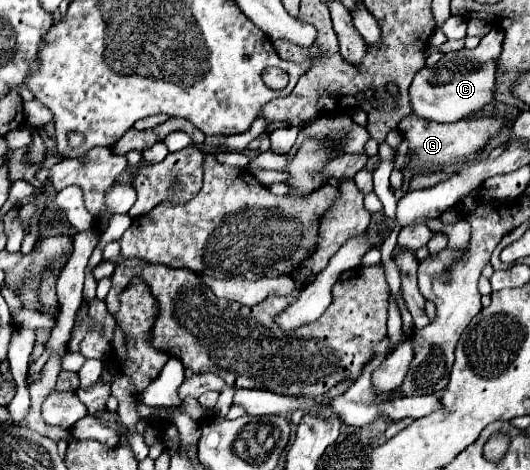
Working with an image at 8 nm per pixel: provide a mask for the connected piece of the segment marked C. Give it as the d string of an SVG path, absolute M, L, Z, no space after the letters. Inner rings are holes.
M491 28L491 32L483 36L477 48L461 48L459 52L443 54L441 62L431 68L425 66L423 70L419 70L409 90L413 112L419 114L419 118L433 122L457 122L491 104L495 100L497 88L497 58L501 54L501 42L503 30Z

